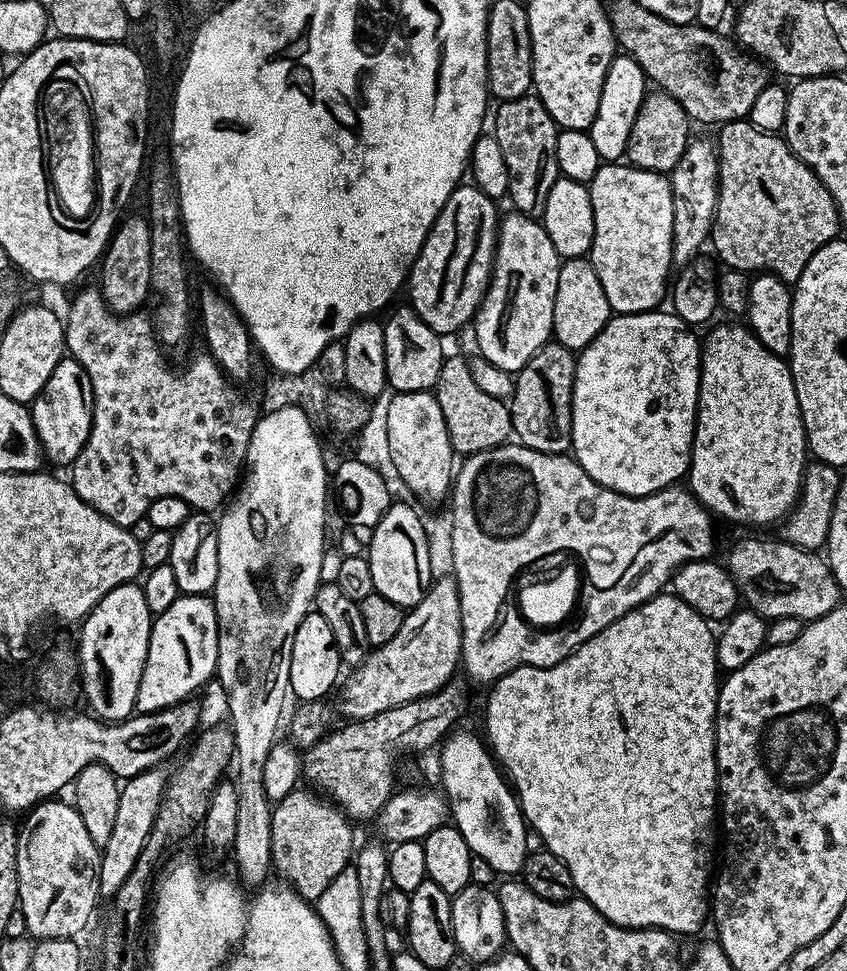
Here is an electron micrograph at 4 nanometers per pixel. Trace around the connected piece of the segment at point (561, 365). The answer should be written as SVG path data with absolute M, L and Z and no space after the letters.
M555 342L543 344L539 350L522 366L522 370L515 373L510 397L510 411L512 414L512 430L515 439L525 448L532 448L535 452L551 452L564 454L572 446L572 391L574 390L574 374L576 373L576 356L573 349Z

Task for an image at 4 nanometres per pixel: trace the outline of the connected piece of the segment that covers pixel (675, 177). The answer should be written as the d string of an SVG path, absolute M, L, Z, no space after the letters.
M693 139L686 146L682 158L670 173L674 198L674 234L672 235L673 265L692 263L701 255L700 247L709 243L712 219L716 213L716 199L720 189L720 157L715 143Z

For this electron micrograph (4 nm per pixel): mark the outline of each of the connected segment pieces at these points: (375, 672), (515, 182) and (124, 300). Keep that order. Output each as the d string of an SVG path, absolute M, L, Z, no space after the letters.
M452 578L437 579L424 593L422 602L405 615L402 630L390 638L380 648L372 648L368 657L363 660L360 667L351 673L348 681L345 679L344 693L340 700L344 703L344 712L349 721L365 720L374 714L382 714L382 710L390 710L394 706L402 706L411 700L421 700L437 692L447 680L453 679L452 672L461 663L460 658L460 599L456 589L456 581Z
M535 94L502 100L495 105L494 115L490 120L490 132L496 137L498 146L502 146L502 158L506 158L507 199L512 200L511 207L524 216L543 217L550 186L554 186L556 177L560 175L556 157L557 131L554 118L550 118L546 106Z
M145 217L123 219L113 232L112 239L101 259L98 287L104 301L116 315L137 313L151 295L150 284L150 232Z

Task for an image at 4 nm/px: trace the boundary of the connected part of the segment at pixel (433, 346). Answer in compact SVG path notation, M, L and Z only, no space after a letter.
M404 306L393 314L389 320L383 321L384 345L386 346L386 378L387 387L397 392L427 392L435 389L440 368L444 365L446 351L440 345L441 337L417 312Z

